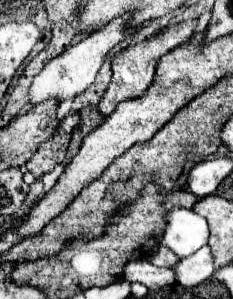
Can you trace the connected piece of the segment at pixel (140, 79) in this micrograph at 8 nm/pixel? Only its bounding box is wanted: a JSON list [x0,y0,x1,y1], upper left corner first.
[98,18,198,116]

